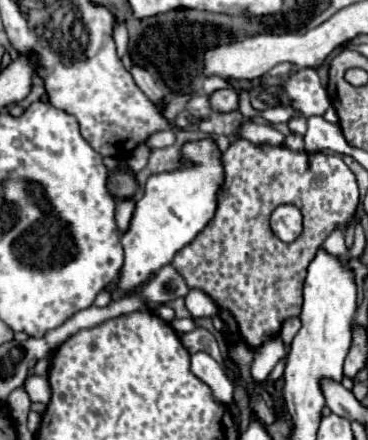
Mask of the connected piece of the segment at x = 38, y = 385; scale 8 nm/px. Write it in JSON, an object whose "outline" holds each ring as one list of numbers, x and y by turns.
{"outline":[[29,374,23,382,25,392,29,394,31,402,40,402,47,405,51,399,51,388,47,378]]}

